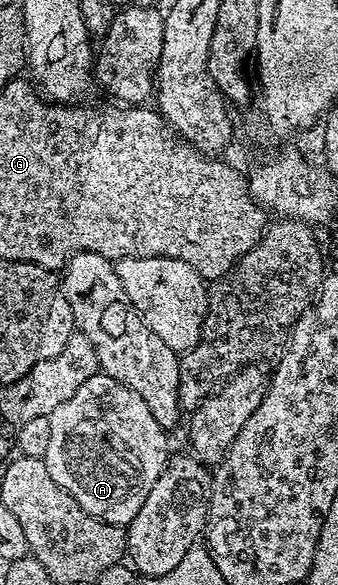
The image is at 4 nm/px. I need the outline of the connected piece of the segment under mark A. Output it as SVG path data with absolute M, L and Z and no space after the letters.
M103 373L93 375L91 381L83 381L78 391L48 417L51 421L51 442L47 444L44 461L47 473L51 473L51 481L67 489L67 493L71 493L71 497L75 497L75 501L79 501L91 517L127 528L171 458L166 428L151 417L151 409L147 409L139 393Z

